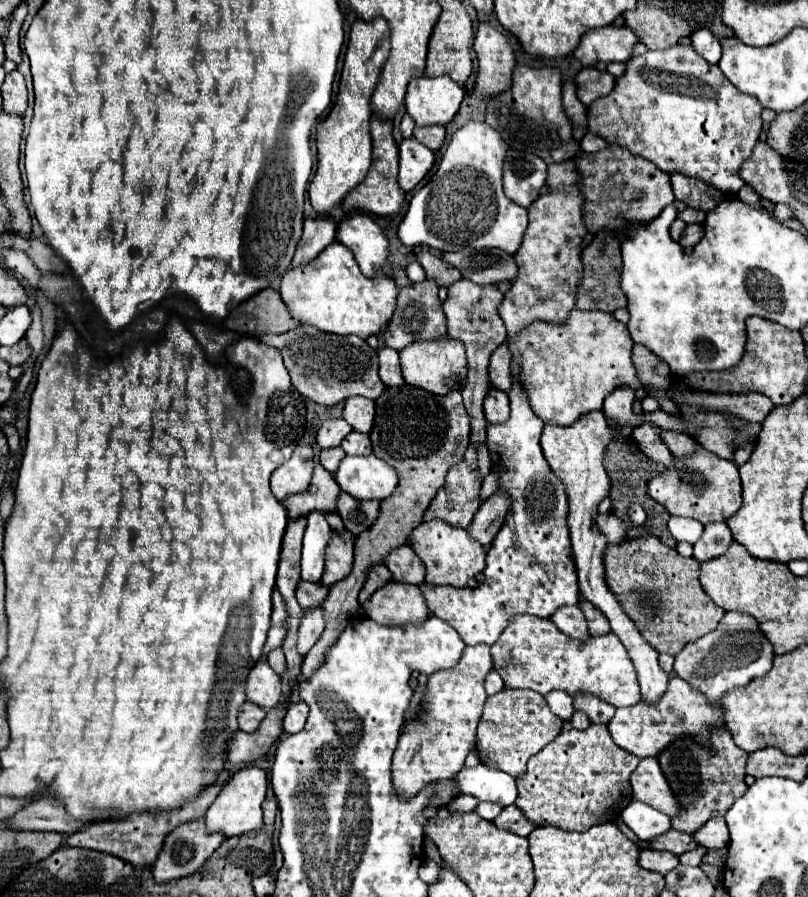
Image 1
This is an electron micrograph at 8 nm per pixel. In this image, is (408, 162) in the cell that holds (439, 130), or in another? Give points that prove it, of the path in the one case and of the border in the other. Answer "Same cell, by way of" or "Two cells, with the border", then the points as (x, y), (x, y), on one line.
Two cells, with the border (413, 138), (423, 143), (423, 145), (426, 145), (429, 149), (431, 149), (431, 151), (434, 152)

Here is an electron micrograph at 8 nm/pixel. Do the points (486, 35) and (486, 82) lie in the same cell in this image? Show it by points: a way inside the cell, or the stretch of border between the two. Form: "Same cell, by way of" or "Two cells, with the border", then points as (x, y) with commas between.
Same cell, by way of (485, 58)

